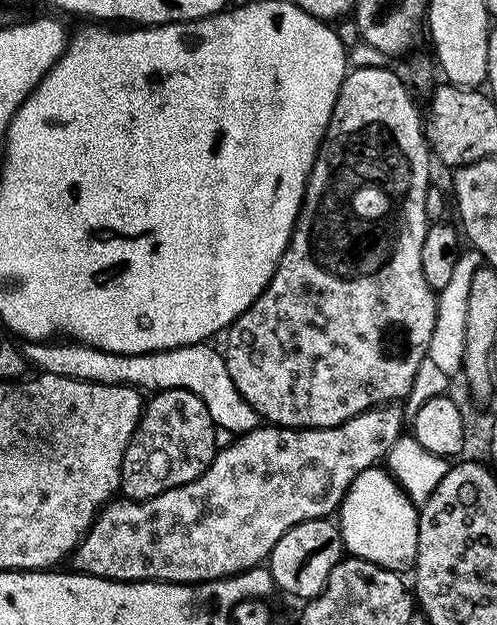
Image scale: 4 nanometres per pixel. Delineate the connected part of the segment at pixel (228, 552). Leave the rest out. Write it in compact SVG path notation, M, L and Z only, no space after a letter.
M392 403L387 407L368 409L346 423L325 429L285 429L283 425L264 423L250 430L249 433L239 434L235 439L229 440L232 442L225 449L223 446L217 452L213 462L193 482L174 487L164 494L148 498L145 501L127 499L109 501L92 521L87 533L81 537L80 544L71 554L71 568L77 573L88 573L92 577L101 577L107 581L173 581L179 585L195 585L197 581L217 581L220 577L235 577L236 574L244 573L247 569L263 566L272 556L278 539L282 539L282 535L286 535L286 531L290 531L290 527L298 527L298 523L307 521L331 518L339 510L340 503L348 493L349 487L354 483L354 479L358 479L358 475L362 475L362 471L373 468L387 458L388 452L406 429L406 417L404 421L404 413L399 409L400 407L399 404Z

